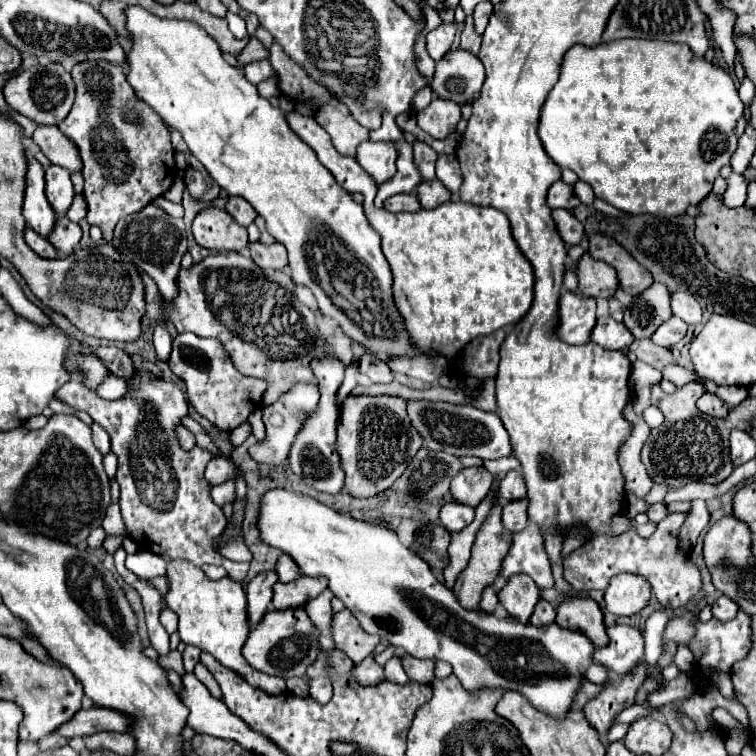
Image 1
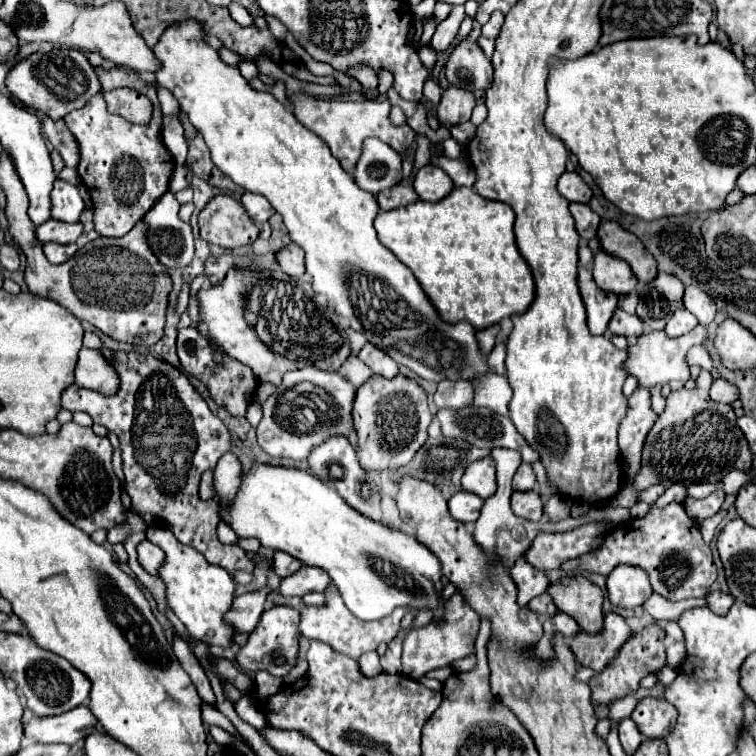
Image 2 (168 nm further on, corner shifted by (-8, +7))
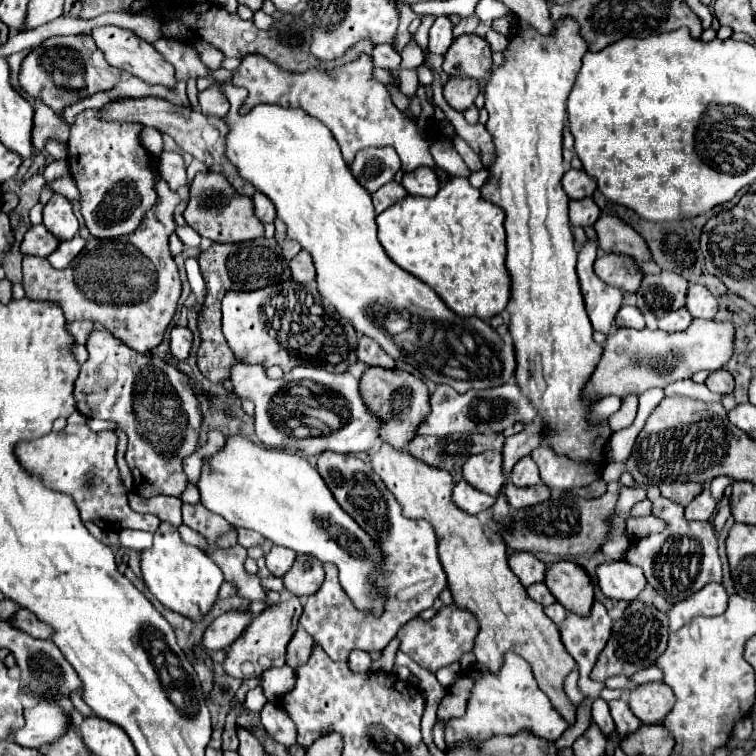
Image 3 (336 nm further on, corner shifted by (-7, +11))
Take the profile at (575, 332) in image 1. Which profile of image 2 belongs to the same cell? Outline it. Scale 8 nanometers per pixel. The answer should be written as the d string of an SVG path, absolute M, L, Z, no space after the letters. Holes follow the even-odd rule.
M579 269L579 291L587 311L587 325L593 335L605 335L609 319L617 307L617 295L603 291L595 285L593 275L587 269Z

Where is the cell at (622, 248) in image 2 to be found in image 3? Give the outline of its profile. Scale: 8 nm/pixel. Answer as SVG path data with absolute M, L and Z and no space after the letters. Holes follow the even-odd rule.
M600 215L594 229L598 233L600 249L604 249L606 253L622 253L632 257L644 273L660 273L660 267L652 261L646 241L622 219L614 215Z

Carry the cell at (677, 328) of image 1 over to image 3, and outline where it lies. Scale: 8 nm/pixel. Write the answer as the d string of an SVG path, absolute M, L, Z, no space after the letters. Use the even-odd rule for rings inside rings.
M680 309L680 311L672 311L672 313L664 315L658 321L658 329L662 329L662 331L684 331L684 329L688 329L690 323L692 323L692 315L688 313L688 309Z

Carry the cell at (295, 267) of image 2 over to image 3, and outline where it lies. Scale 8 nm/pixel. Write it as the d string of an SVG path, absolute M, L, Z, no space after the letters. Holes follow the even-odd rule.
M300 251L290 263L290 271L292 271L292 279L298 283L310 283L316 279L316 269L314 269L314 261L312 255L308 251Z

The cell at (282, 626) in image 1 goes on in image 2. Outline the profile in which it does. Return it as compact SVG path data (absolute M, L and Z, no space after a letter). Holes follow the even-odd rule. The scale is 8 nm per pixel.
M277 605L271 607L267 611L263 611L261 621L257 623L257 627L249 633L247 643L241 647L241 651L237 653L237 665L245 671L245 673L253 673L257 669L267 669L269 673L277 675L277 677L285 677L297 663L297 655L299 655L299 611L287 605Z

